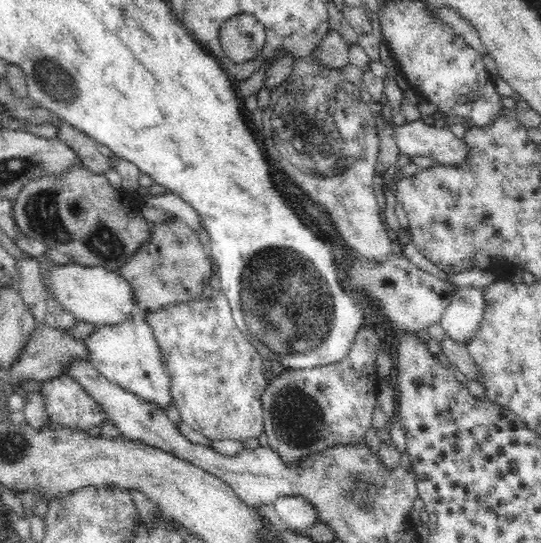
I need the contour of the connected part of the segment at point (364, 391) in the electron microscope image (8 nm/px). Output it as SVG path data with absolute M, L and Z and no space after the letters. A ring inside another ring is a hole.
M368 325L359 331L353 348L339 361L309 369L286 368L277 377L270 376L268 387L262 395L264 411L262 439L282 457L281 460L287 464L297 465L303 458L321 453L321 450L329 446L357 445L357 441L363 441L362 437L365 437L365 433L371 427L377 401L380 380L376 369L376 356L381 347L384 347L384 344Z

